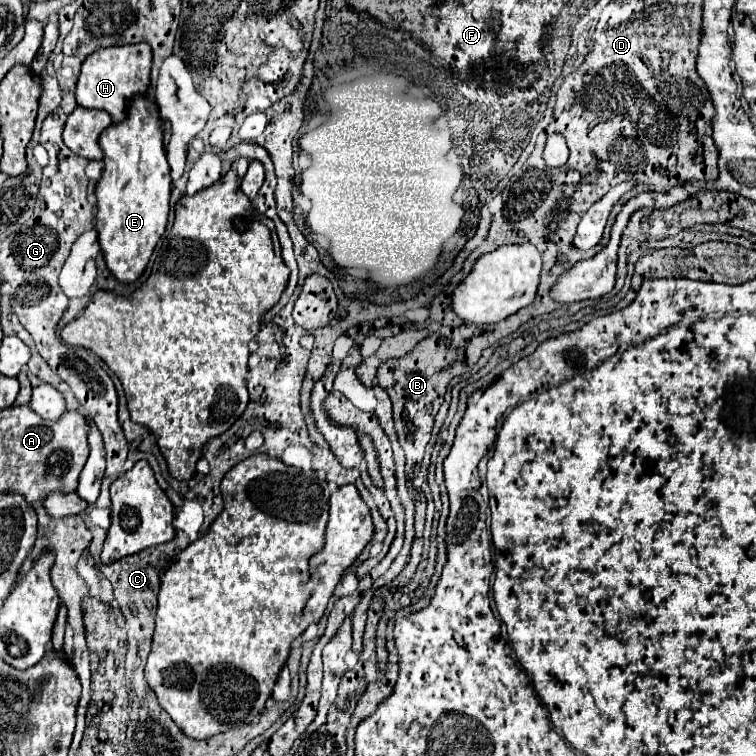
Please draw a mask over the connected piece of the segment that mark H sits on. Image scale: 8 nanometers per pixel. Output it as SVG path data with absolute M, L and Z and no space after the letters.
M143 44L129 46L111 46L101 48L87 56L81 66L81 74L77 80L77 102L83 108L105 110L111 114L113 122L123 122L127 116L127 108L135 96L145 96L149 90L149 72L151 72L153 50Z

